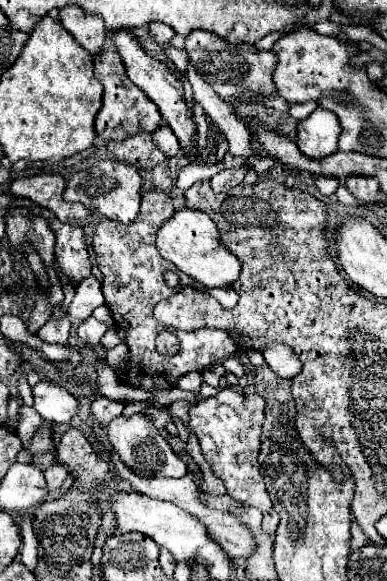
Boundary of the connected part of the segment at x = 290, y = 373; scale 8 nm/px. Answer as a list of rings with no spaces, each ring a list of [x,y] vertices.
[[[268,343],[268,345],[264,345],[262,355],[264,355],[268,367],[282,379],[292,379],[302,369],[302,363],[296,357],[296,353],[284,343]]]

